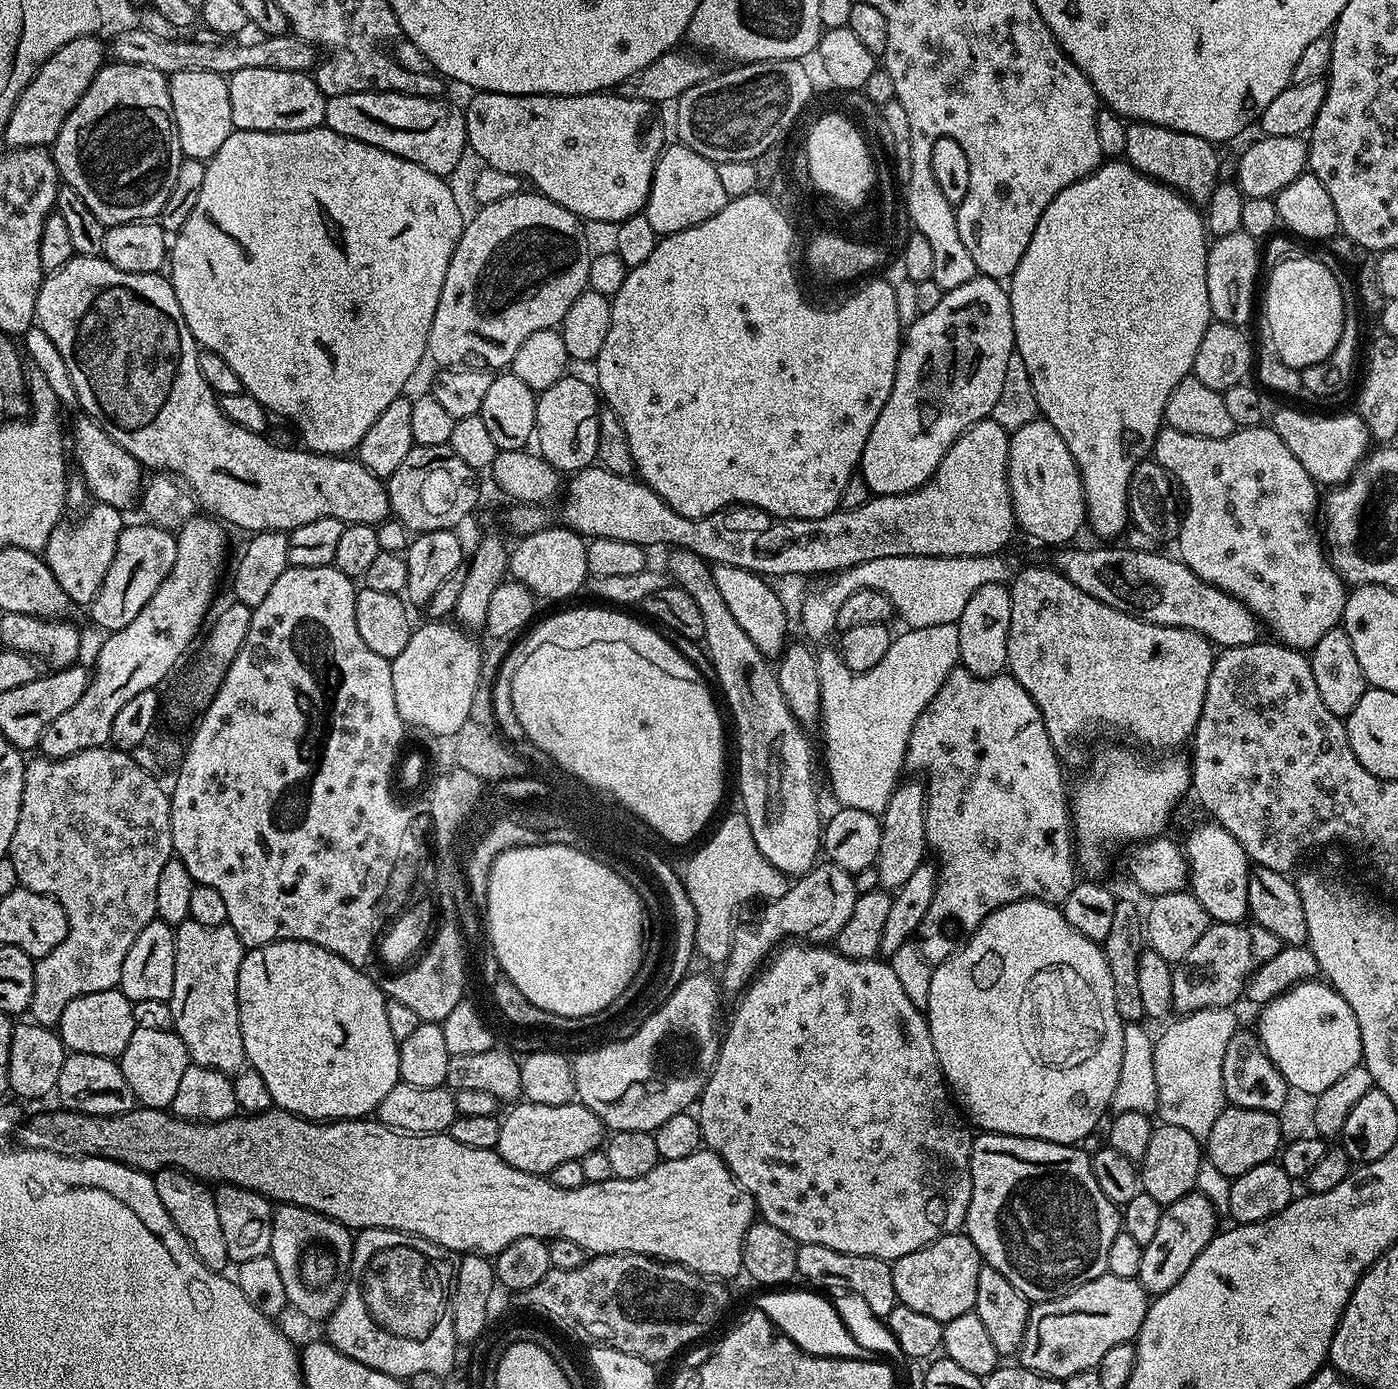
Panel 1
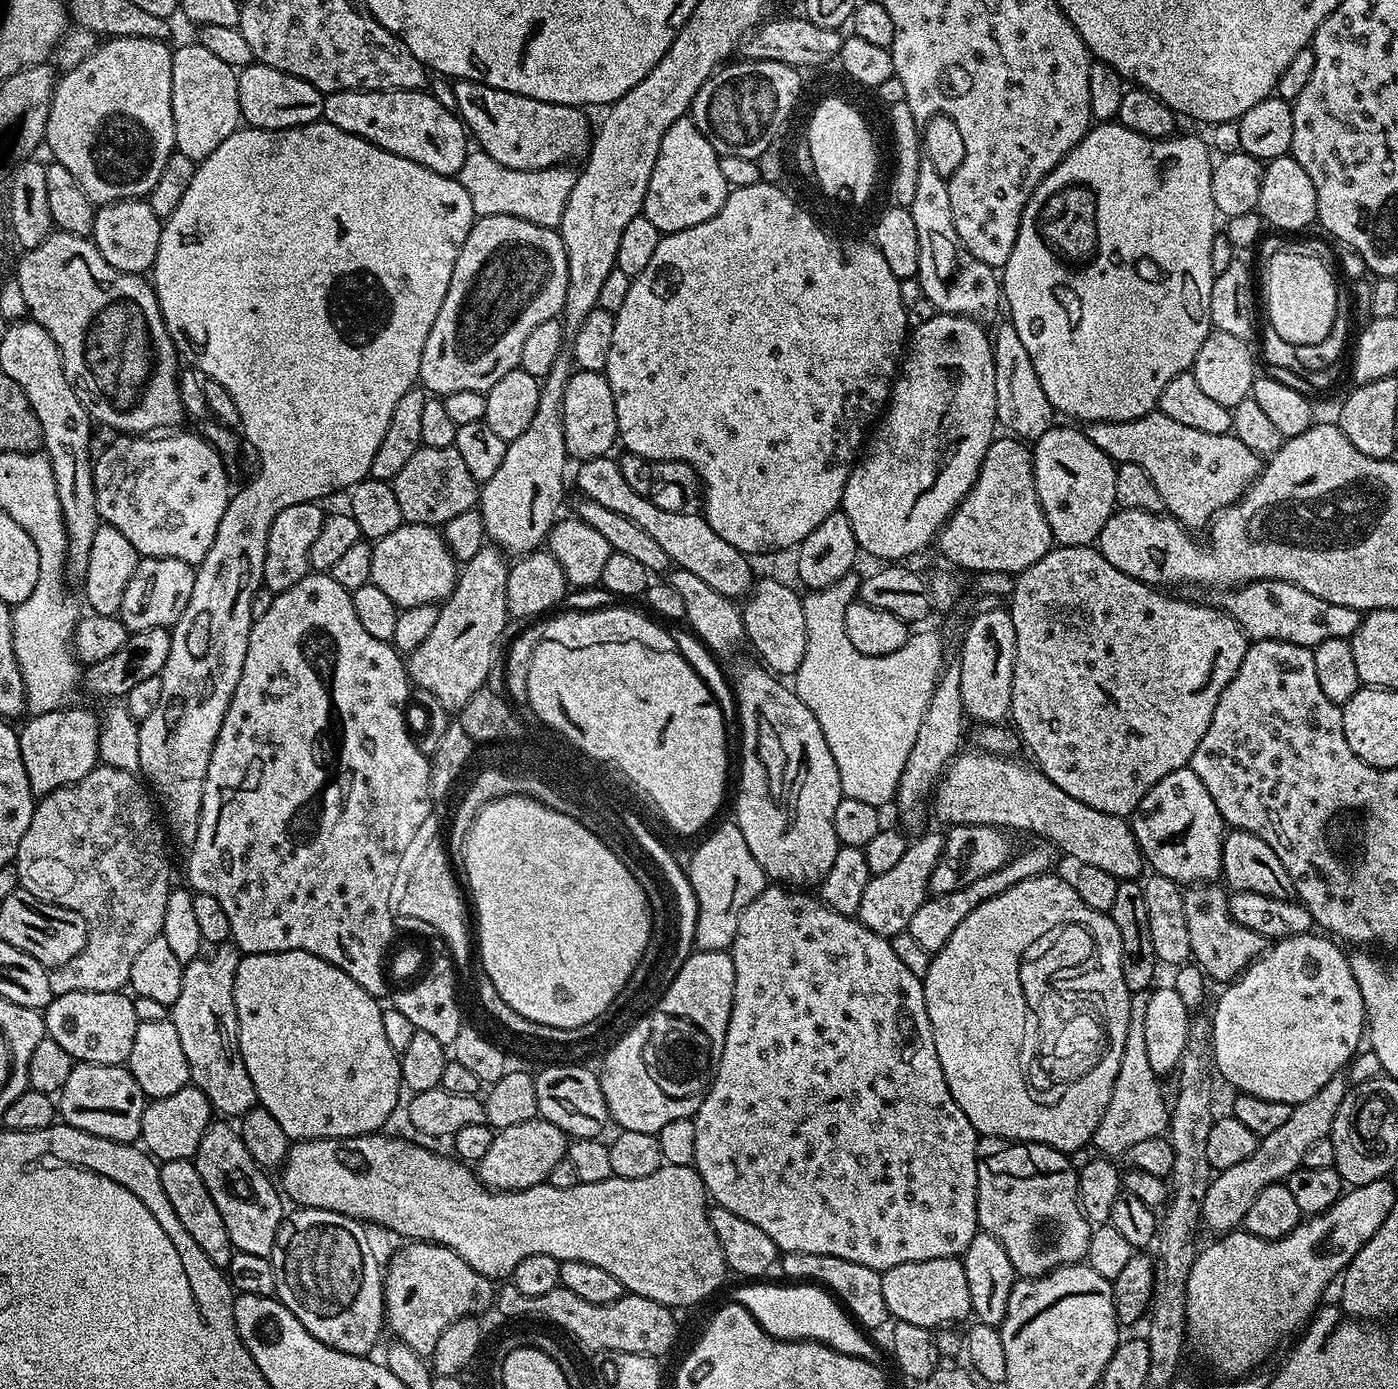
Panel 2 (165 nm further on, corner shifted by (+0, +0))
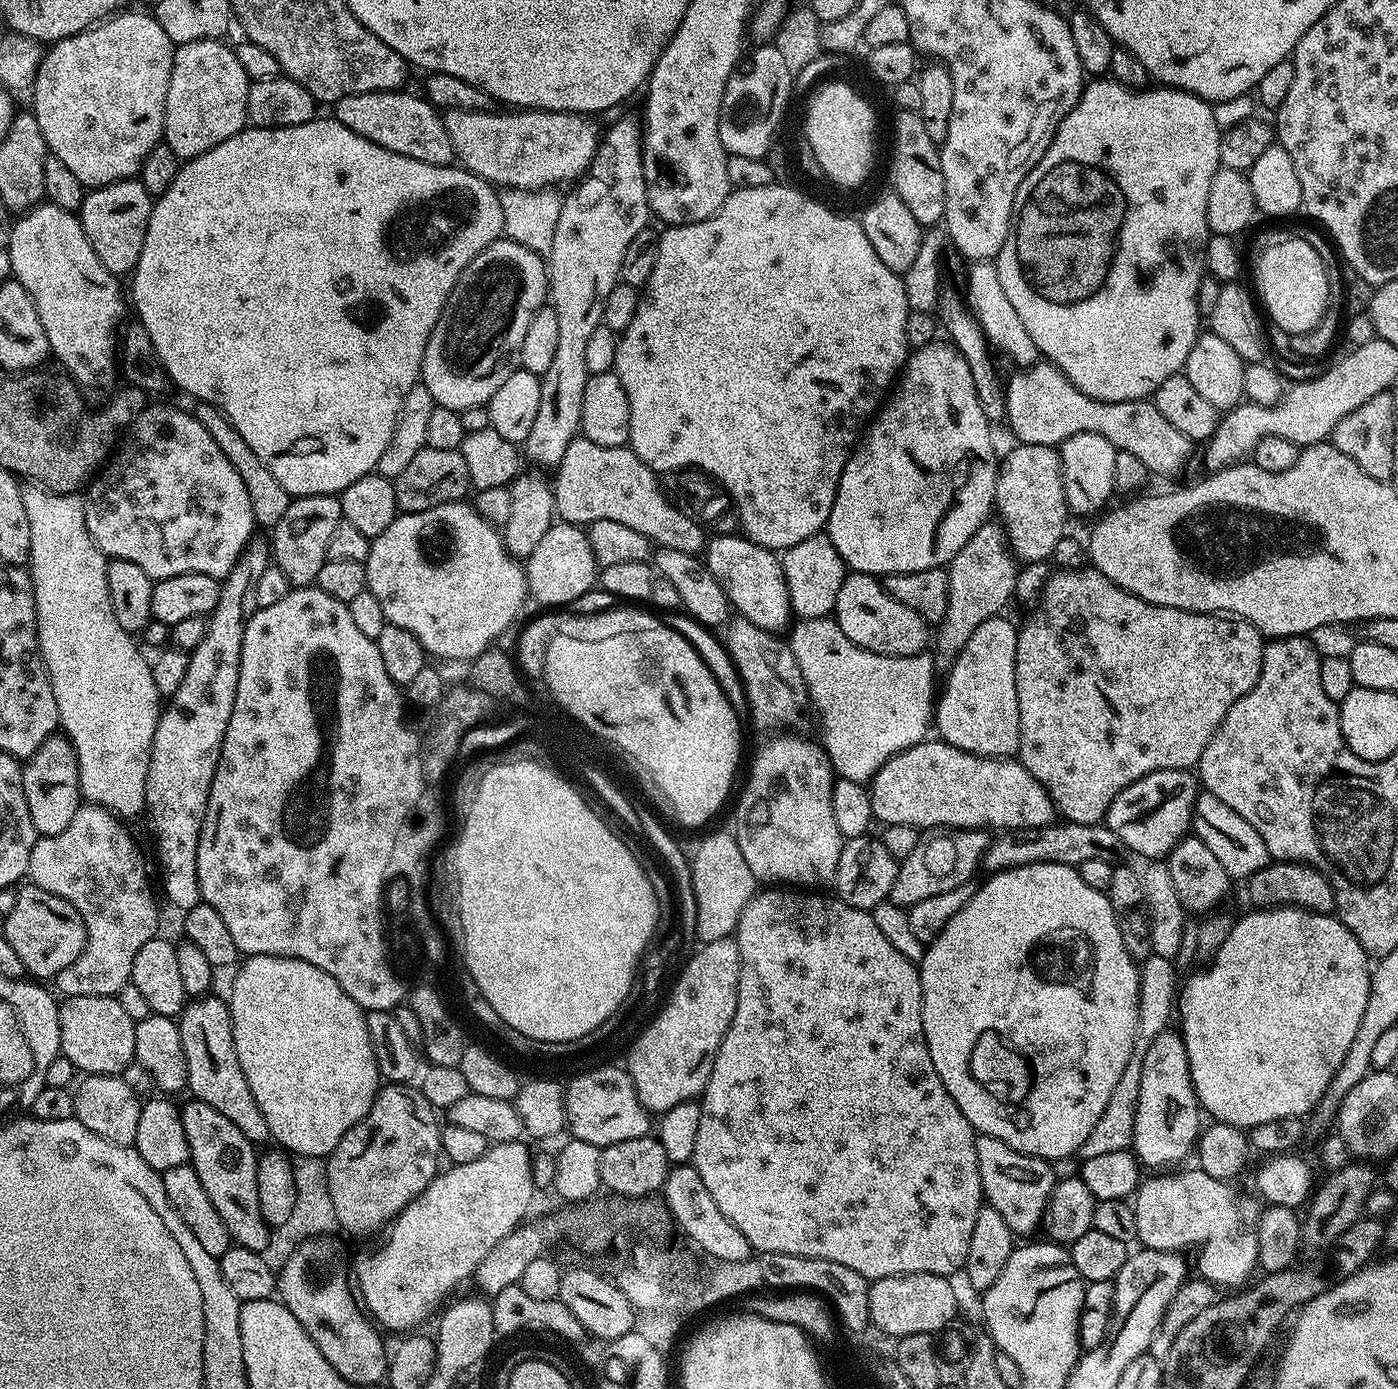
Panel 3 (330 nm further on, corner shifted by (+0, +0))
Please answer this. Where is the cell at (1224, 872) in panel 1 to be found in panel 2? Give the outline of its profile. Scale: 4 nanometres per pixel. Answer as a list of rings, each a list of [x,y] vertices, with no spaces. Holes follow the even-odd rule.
[[[1191,766],[1166,774],[1162,782],[1151,788],[1138,802],[1130,823],[1144,863],[1155,875],[1170,878],[1181,886],[1221,879],[1226,825],[1218,814],[1218,806],[1214,806],[1214,798],[1210,798],[1210,790],[1202,786],[1202,778],[1194,774]]]

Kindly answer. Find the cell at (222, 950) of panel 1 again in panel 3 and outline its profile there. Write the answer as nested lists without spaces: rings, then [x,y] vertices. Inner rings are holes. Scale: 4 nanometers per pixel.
[[[216,994],[193,999],[185,1003],[178,1023],[182,1050],[186,1054],[187,1091],[195,1099],[206,1102],[206,1106],[214,1106],[218,1114],[230,1118],[253,1145],[260,1146],[263,1140],[269,1139],[266,1118],[262,1118],[262,1110],[258,1110],[258,1102],[254,1102],[254,1094],[250,1094],[250,1086],[246,1086],[246,1074],[242,1074],[242,1066],[238,1066],[232,1011],[227,1003],[223,999],[220,1001]]]

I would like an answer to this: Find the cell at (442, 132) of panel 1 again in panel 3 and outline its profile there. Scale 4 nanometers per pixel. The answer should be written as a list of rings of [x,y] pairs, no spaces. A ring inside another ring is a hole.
[[[408,90],[354,94],[336,101],[334,111],[335,120],[342,122],[346,130],[354,130],[354,134],[362,134],[362,138],[386,150],[394,150],[394,154],[418,158],[418,162],[427,164],[448,166],[453,163],[454,153],[444,117],[423,95],[411,96]]]

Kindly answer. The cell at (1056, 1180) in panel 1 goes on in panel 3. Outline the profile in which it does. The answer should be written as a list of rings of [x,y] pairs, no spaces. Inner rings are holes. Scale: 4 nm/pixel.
[[[977,1135],[976,1153],[987,1207],[998,1210],[1006,1226],[1010,1226],[1017,1237],[1039,1229],[1044,1207],[1058,1179],[1057,1173],[1052,1173],[1053,1165],[1049,1161],[1039,1160],[1037,1156],[1022,1154],[993,1136]]]

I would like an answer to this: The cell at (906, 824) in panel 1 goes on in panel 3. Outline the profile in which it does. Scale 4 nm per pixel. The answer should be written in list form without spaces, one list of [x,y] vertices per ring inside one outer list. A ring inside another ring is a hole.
[[[986,522],[954,554],[952,563],[947,565],[948,605],[942,622],[934,632],[934,663],[937,669],[947,670],[956,661],[956,656],[970,642],[970,634],[990,618],[1001,615],[1016,595],[1016,573],[1018,561],[1008,547],[1008,537],[1003,527],[996,522]]]

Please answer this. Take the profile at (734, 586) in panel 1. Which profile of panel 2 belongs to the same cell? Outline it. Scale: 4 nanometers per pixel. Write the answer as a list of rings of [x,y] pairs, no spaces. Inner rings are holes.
[[[608,456],[583,461],[577,468],[580,468],[576,472],[576,484],[581,492],[579,495],[585,500],[598,502],[598,506],[606,506],[606,510],[614,510],[614,514],[622,514],[622,518],[630,518],[630,522],[642,526],[642,530],[646,530],[646,534],[650,534],[650,538],[654,538],[654,542],[658,542],[658,546],[666,550],[669,561],[675,567],[690,570],[690,574],[702,578],[706,586],[735,601],[747,597],[752,591],[754,575],[752,576],[752,568],[748,565],[749,557],[730,546],[730,542],[718,538],[718,534],[710,530],[703,515],[696,513],[695,516],[691,510],[658,510],[654,502],[638,494],[638,490],[630,490],[630,486],[626,486],[626,478],[622,478],[619,463]]]

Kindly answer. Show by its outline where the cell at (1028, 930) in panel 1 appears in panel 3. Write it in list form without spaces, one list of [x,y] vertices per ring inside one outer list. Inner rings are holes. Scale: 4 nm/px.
[[[1027,864],[1005,872],[993,872],[987,878],[989,880],[984,885],[981,883],[977,887],[970,902],[966,902],[966,906],[958,910],[958,914],[954,914],[950,922],[946,922],[946,930],[942,930],[942,934],[938,934],[938,938],[934,938],[934,942],[925,947],[924,957],[918,961],[920,985],[922,986],[922,1030],[926,1038],[926,1050],[930,1050],[930,1062],[934,1062],[934,1070],[938,1070],[938,1078],[942,1078],[942,1086],[946,1086],[946,1094],[954,1098],[966,1122],[970,1122],[970,1126],[975,1128],[979,1135],[993,1136],[996,1140],[1006,1142],[1006,1146],[1027,1156],[1037,1156],[1039,1160],[1057,1162],[1056,1160],[1064,1160],[1067,1156],[1075,1157],[1079,1153],[1082,1142],[1086,1142],[1086,1137],[1090,1135],[1090,1130],[1094,1130],[1098,1118],[1102,1118],[1102,1110],[1106,1110],[1106,1102],[1110,1102],[1110,1093],[1114,1090],[1114,1085],[1118,1083],[1118,1078],[1122,1078],[1122,1070],[1126,1070],[1126,1062],[1130,1062],[1133,1052],[1137,1051],[1140,969],[1137,961],[1132,959],[1132,955],[1122,942],[1122,930],[1120,929],[1122,920],[1114,910],[1112,903],[1109,902],[1107,892],[1099,892],[1094,890],[1094,886],[1086,886],[1086,882],[1082,882],[1079,871],[1073,865]],[[1060,924],[1088,924],[1088,932],[1092,932],[1092,940],[1096,940],[1096,996],[1092,996],[1096,1004],[1092,1004],[1092,1000],[1080,1000],[1080,996],[1076,996],[1076,992],[1068,992],[1068,988],[1048,988],[1048,984],[1040,984],[1040,980],[1032,976],[1032,968],[1028,968],[1028,944],[1032,944],[1032,940],[1040,940],[1044,932],[1052,932],[1052,928],[1060,928]],[[1100,1000],[1112,1000],[1112,1008],[1104,1008],[1104,1012],[1100,1012]],[[986,1031],[996,1032],[1018,1052],[1036,1052],[1036,1056],[1052,1056],[1060,1072],[1052,1072],[1052,1076],[1044,1076],[1040,1084],[1031,1084],[1028,1096],[1019,1106],[999,1104],[988,1093],[991,1091],[971,1076],[968,1065],[975,1042]]]

